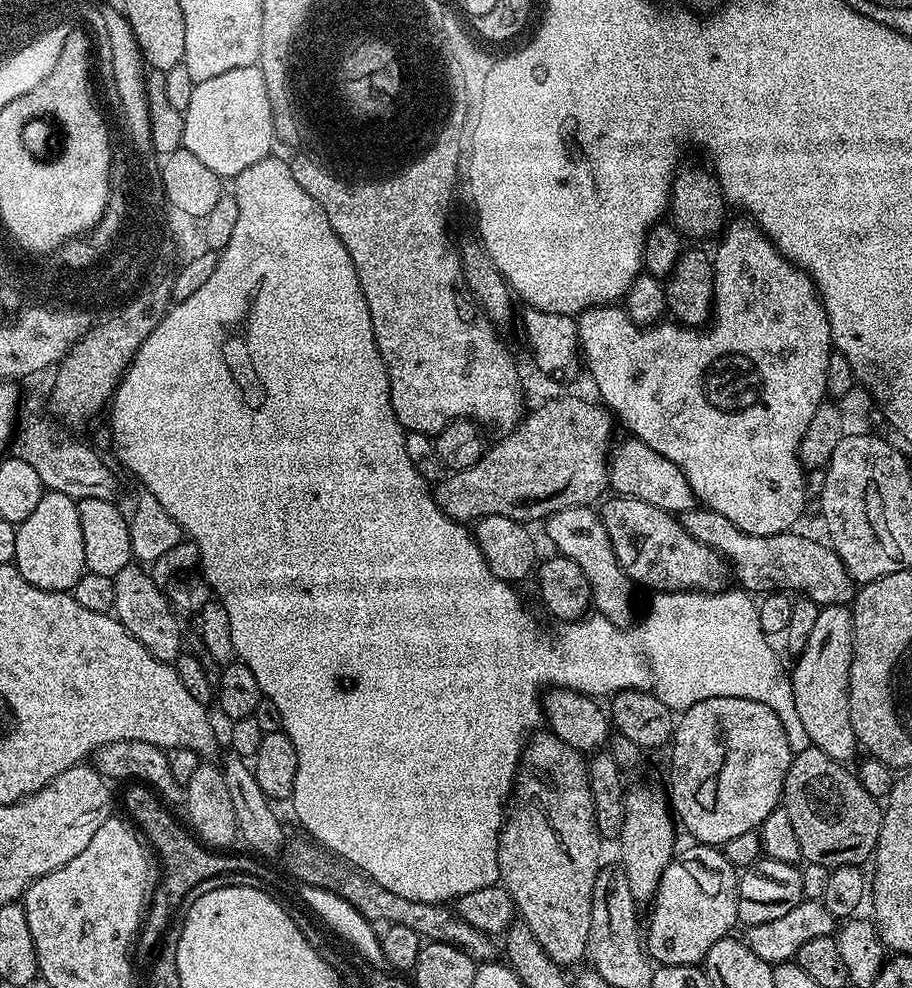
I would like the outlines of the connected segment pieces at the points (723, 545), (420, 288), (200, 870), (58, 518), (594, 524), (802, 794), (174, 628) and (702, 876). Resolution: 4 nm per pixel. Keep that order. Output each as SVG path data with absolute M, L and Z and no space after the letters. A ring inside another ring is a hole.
M697 506L679 517L681 527L685 528L689 535L693 536L698 542L713 548L718 555L723 556L728 561L731 571L741 589L749 594L772 594L777 590L783 590L788 594L803 594L807 599L813 600L815 604L821 606L826 604L851 605L856 598L858 591L857 581L846 570L840 555L835 552L827 543L819 544L816 540L811 540L808 536L803 536L800 530L774 534L773 536L748 536L738 530L722 514L711 512L710 509Z
M456 116L456 120L452 120L452 128L448 128L448 132L444 132L444 140L440 140L440 144L436 144L436 152L432 152L432 156L428 156L428 160L424 160L424 164L416 164L416 168L412 168L412 172L408 172L408 176L404 176L401 180L392 180L392 184L380 184L380 188L375 188L370 182L345 184L339 176L331 176L323 170L315 169L311 162L298 162L293 159L290 167L298 186L302 186L302 190L306 190L306 194L310 194L310 198L314 198L314 202L318 202L318 206L322 206L326 218L330 218L330 226L334 226L342 246L346 246L346 250L354 262L354 270L358 270L358 282L362 282L362 294L366 294L366 302L374 326L374 338L378 342L382 362L388 371L390 398L394 406L394 414L400 425L409 433L439 434L452 420L474 420L481 429L489 428L490 431L496 432L495 434L507 434L520 425L521 419L525 415L525 385L522 383L522 375L520 376L519 370L516 369L515 362L512 361L511 354L504 349L503 342L492 333L494 331L493 323L481 311L480 305L473 299L472 292L467 288L457 249L454 247L453 241L452 244L448 241L448 211L454 205L454 199L448 194L448 184L454 188L457 187L456 164L461 163L462 160L462 156L456 152L456 136L466 136L466 132L460 128L460 116Z
M132 782L125 788L128 788L124 792L124 808L128 811L129 816L127 819L131 821L137 833L146 841L147 847L151 849L154 856L154 851L156 851L156 856L160 859L160 885L157 888L155 885L154 891L147 901L138 939L134 944L135 955L140 955L144 962L148 962L156 955L161 940L169 935L168 923L172 920L172 911L180 903L183 905L192 896L194 886L198 886L198 882L206 882L206 878L214 878L230 872L249 872L259 877L262 872L259 864L261 861L252 854L247 854L248 856L224 856L228 854L209 850L183 823L180 825L167 812L169 809L166 807L165 801L161 800L149 785Z
M45 491L43 498L34 506L34 514L26 518L16 528L16 558L17 570L34 586L44 592L71 593L73 586L82 578L86 571L86 546L82 546L82 522L78 518L77 501L61 492Z
M574 506L570 510L558 510L558 514L548 517L543 528L549 542L556 544L555 551L570 558L570 562L578 562L582 574L586 574L592 591L591 607L610 622L627 625L633 619L634 585L622 570L614 554L614 546L610 546L610 538L606 534L606 526L600 519L599 511L592 506Z
M807 748L795 753L786 774L782 807L790 814L790 823L794 825L794 834L798 837L798 850L809 864L821 864L827 868L837 868L847 864L863 865L864 859L871 857L876 850L878 834L882 826L882 804L871 796L860 781L857 773L841 761L822 754L817 748Z
M139 563L128 564L122 570L118 570L118 574L114 577L114 615L122 626L126 626L130 634L134 634L134 638L138 638L138 642L142 642L142 646L146 646L146 650L150 650L150 654L154 654L154 658L165 662L175 662L182 655L178 618L180 616L177 609L167 599L162 589L155 584L151 571L145 570Z
M699 842L691 845L693 848L681 847L679 851L673 855L672 861L666 866L666 870L662 870L662 878L658 882L658 890L650 901L652 913L648 916L648 928L646 924L646 951L657 965L666 964L694 964L699 965L703 961L704 955L710 950L710 946L714 946L714 942L723 940L725 936L733 931L732 927L737 927L738 917L736 915L736 890L738 887L738 872L732 867L732 863L725 858L723 851L719 847L710 844L701 844Z

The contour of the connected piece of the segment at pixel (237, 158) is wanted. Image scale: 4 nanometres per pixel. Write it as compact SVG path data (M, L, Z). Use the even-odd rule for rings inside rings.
M256 64L238 66L238 70L226 70L226 74L218 74L215 78L206 78L206 82L198 82L194 86L190 106L183 114L184 147L190 150L190 154L194 154L194 158L199 158L205 166L214 170L214 174L222 178L243 177L247 168L254 166L254 162L265 160L273 151L270 98L266 94L266 78L262 78L262 70Z

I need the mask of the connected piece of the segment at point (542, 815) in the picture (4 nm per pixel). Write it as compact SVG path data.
M536 734L529 739L520 758L510 807L498 838L499 883L516 904L519 919L538 938L538 946L555 964L567 966L585 959L590 938L590 910L594 894L594 878L602 867L602 837L594 818L594 802L590 794L588 766L578 750L566 746L551 734Z

